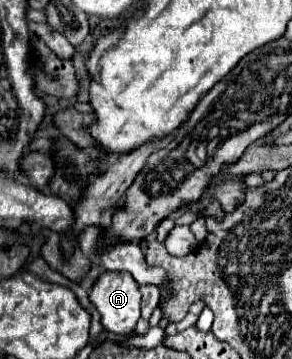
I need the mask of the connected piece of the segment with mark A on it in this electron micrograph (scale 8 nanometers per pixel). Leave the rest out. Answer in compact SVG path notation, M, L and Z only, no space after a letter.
M103 272L91 286L89 300L99 310L107 332L127 334L135 330L141 294L131 274Z

